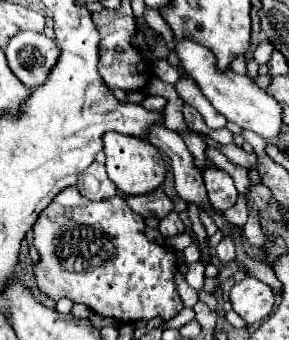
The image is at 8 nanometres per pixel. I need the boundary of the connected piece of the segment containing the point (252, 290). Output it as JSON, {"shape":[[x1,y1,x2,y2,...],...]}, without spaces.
{"shape":[[245,277,243,281,235,283,229,293,233,311,245,323,257,323,271,315,273,311,273,291,267,283,261,283,253,277]]}

